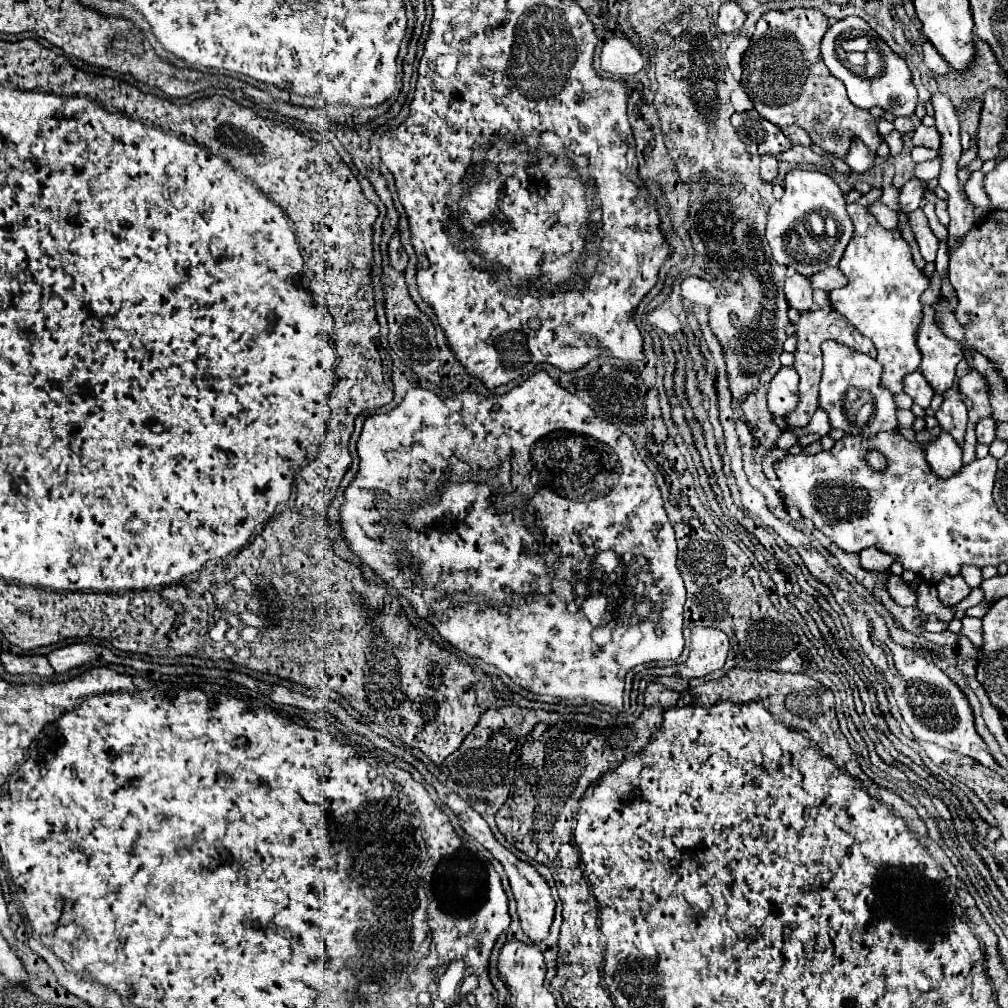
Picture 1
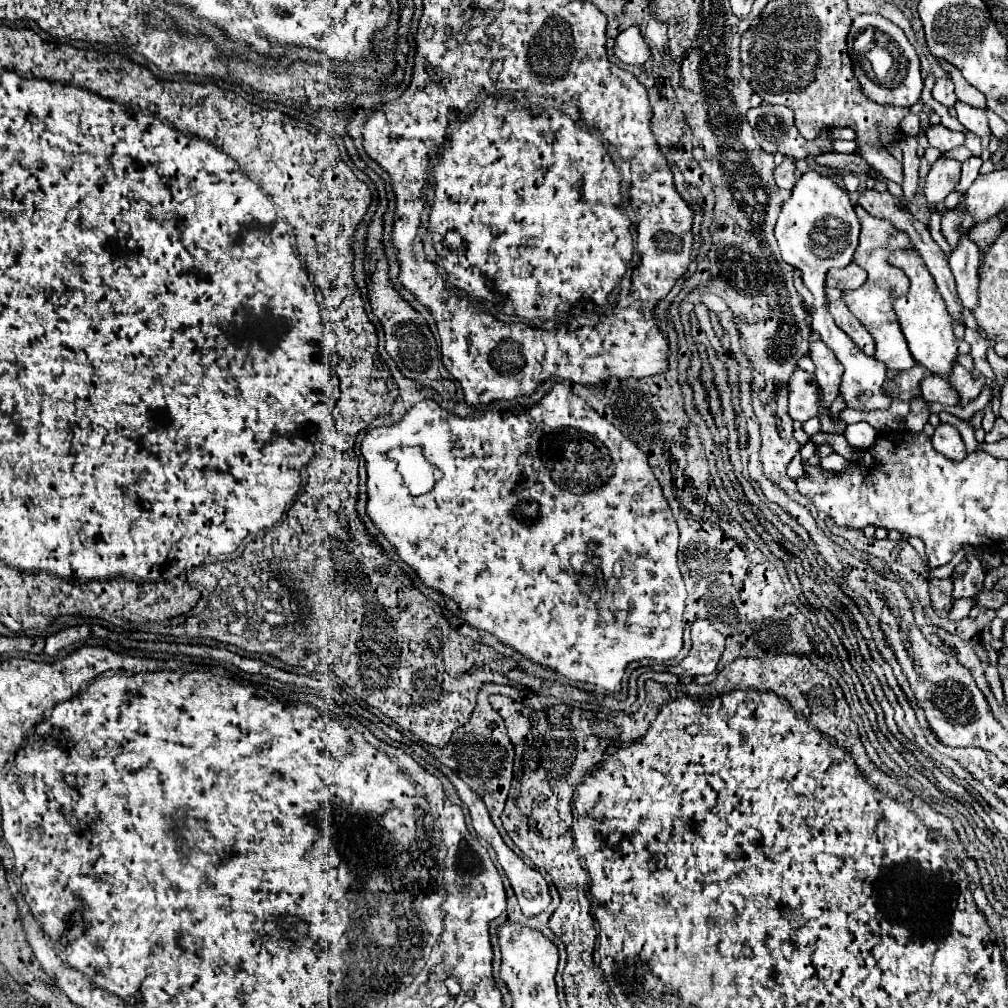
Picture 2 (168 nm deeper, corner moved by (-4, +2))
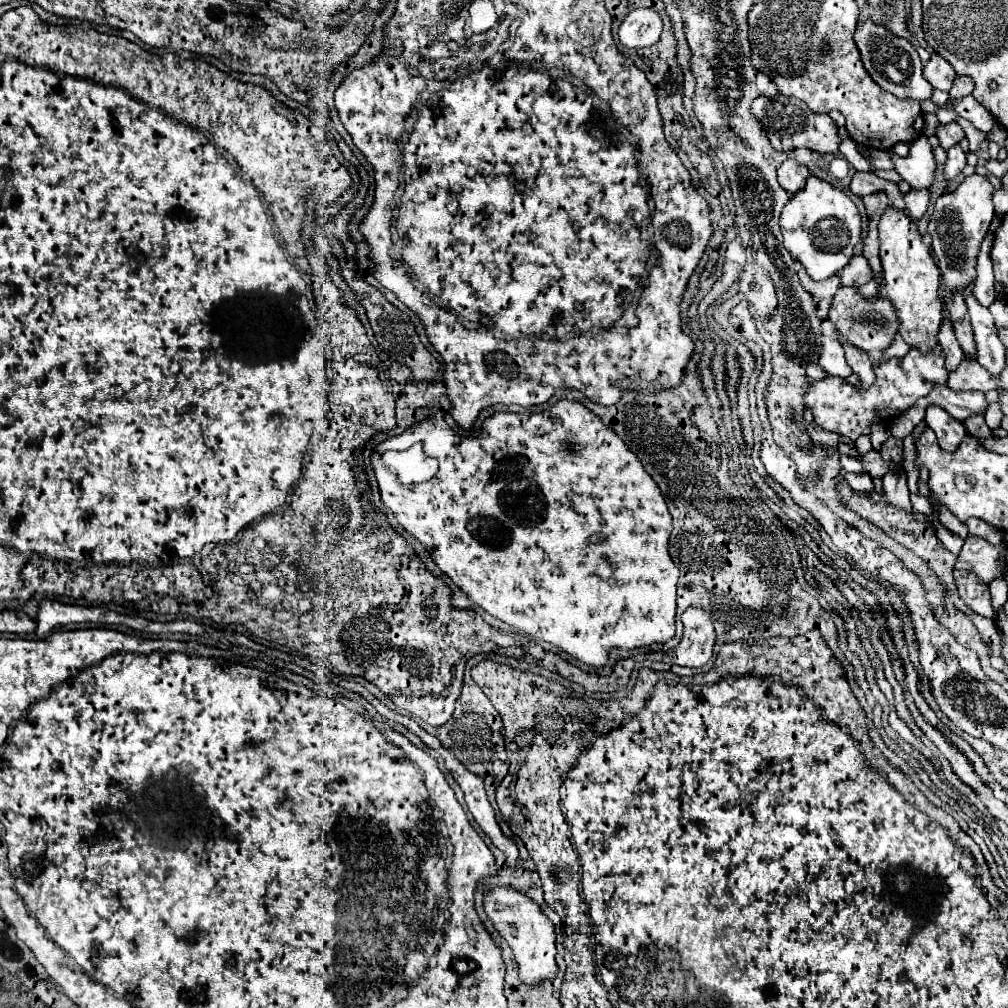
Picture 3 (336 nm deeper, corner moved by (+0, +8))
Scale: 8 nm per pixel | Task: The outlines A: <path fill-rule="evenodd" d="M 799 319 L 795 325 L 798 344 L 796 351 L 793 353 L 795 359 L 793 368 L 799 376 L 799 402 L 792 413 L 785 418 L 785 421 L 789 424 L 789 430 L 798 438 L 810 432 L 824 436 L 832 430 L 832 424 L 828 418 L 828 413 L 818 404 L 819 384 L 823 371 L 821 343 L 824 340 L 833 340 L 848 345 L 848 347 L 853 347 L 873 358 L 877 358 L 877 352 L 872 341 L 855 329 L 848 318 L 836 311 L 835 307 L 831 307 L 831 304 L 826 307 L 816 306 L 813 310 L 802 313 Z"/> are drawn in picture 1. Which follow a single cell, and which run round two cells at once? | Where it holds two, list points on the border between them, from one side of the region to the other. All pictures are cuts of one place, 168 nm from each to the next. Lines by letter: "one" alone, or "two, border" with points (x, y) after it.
A: two, border (819, 406), (805, 426), (790, 427)

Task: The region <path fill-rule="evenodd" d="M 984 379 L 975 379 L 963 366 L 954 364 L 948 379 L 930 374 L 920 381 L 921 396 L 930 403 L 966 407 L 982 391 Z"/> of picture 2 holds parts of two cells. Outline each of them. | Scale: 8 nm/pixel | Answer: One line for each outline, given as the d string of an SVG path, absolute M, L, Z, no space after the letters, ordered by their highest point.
M954 364L947 380L956 394L959 394L958 407L966 407L974 401L980 395L985 383L984 379L975 379L971 372L959 364Z
M930 374L920 381L920 392L924 400L930 403L956 406L959 401L959 394L956 394L950 382L939 375Z

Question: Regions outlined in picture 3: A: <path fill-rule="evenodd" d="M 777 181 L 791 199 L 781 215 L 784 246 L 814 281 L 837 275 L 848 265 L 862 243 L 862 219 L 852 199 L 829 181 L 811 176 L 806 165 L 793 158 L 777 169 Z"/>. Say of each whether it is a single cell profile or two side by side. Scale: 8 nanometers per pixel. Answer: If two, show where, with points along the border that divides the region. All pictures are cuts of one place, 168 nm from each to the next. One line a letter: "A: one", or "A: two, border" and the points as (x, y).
A: two, border (811, 176), (805, 181), (803, 188), (792, 195)

